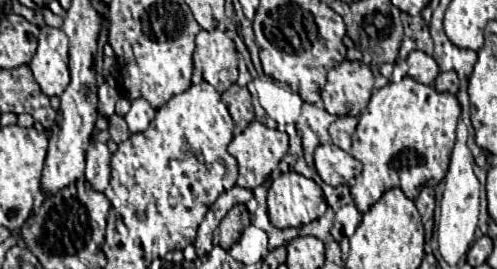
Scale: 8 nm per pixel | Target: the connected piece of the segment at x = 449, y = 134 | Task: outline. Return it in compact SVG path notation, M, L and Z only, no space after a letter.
M409 76L373 90L353 134L351 154L363 164L361 174L351 186L357 210L365 214L391 188L401 188L407 198L415 200L431 178L433 184L439 184L449 168L459 116L461 106L453 94L441 94L433 86L419 84Z

